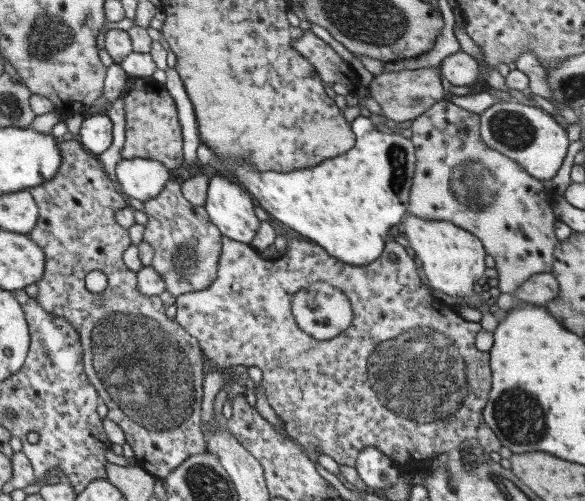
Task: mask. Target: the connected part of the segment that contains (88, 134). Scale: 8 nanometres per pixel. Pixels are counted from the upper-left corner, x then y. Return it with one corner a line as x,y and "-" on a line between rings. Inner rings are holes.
107,114
85,116
76,139
93,155
105,152
112,142
111,119

